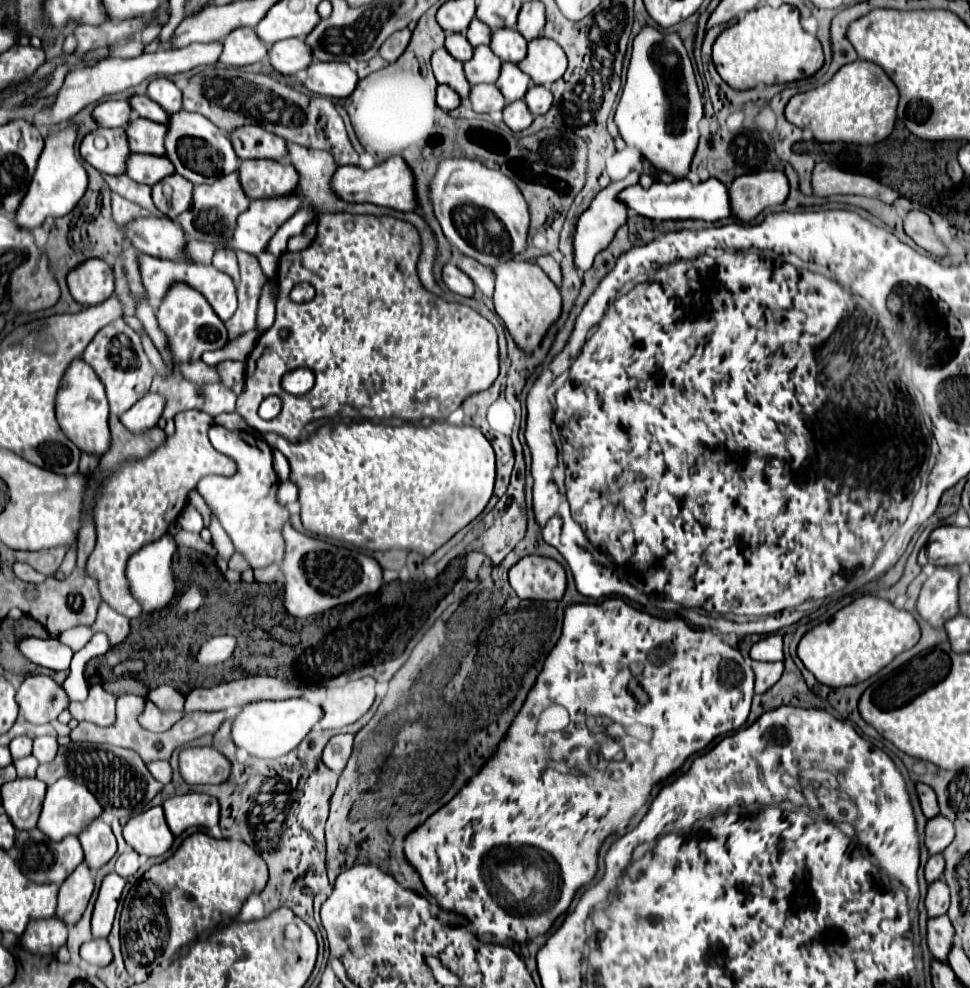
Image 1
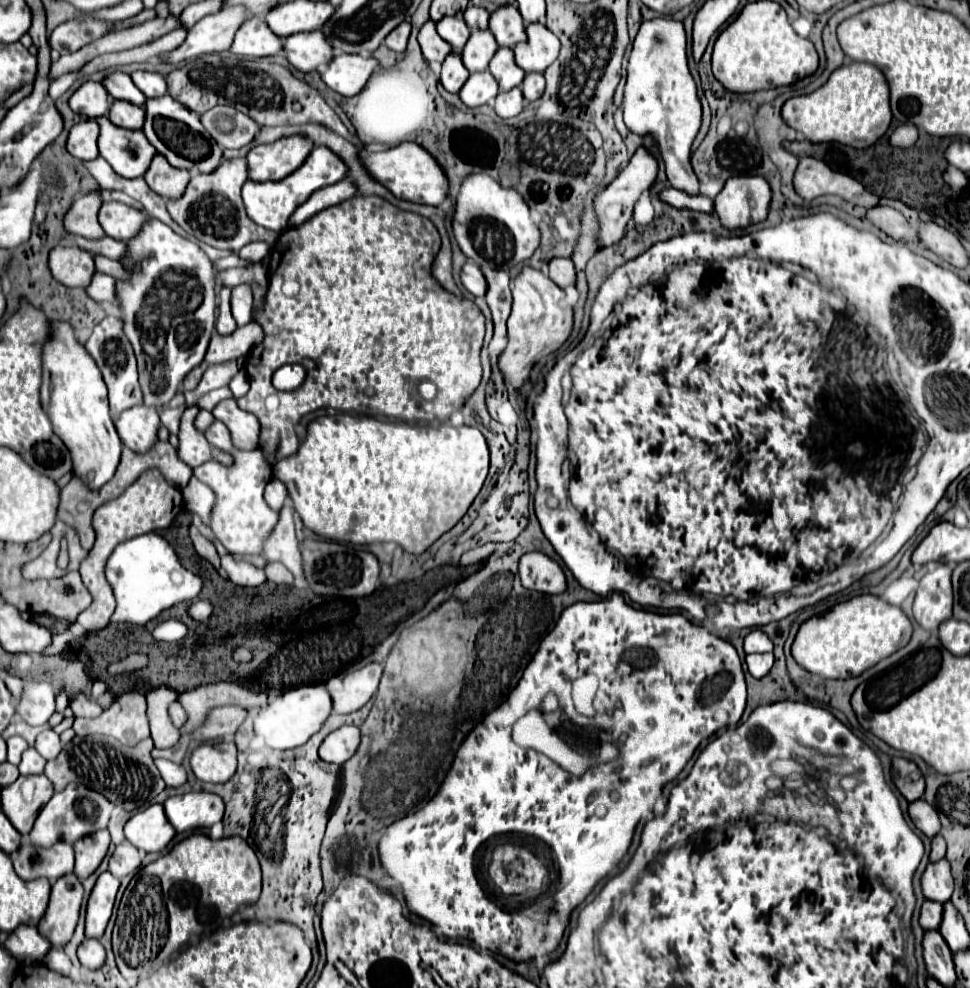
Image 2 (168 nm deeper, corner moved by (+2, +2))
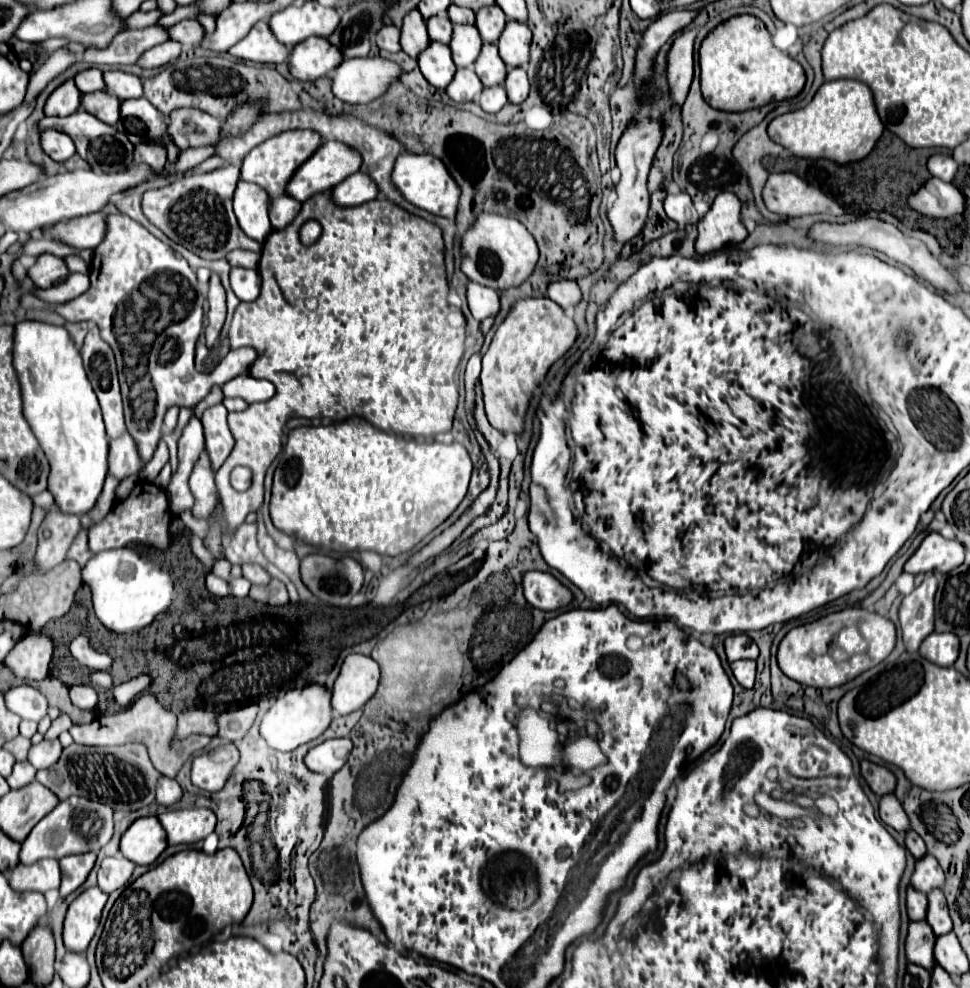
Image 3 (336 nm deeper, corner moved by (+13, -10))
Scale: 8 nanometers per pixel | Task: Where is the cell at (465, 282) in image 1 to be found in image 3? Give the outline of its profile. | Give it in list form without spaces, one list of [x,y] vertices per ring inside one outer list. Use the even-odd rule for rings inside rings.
[[[469,282],[467,302],[469,302],[471,314],[477,322],[481,322],[489,316],[495,316],[499,312],[499,294],[487,286],[477,284],[477,282]]]

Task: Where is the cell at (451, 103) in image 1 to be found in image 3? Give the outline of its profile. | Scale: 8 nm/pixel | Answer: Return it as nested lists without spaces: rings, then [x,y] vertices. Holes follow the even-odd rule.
[[[429,40],[429,46],[417,56],[417,62],[423,76],[429,80],[429,84],[441,90],[447,88],[447,84],[453,80],[455,70],[457,70],[451,58],[449,46],[435,44],[433,40]]]

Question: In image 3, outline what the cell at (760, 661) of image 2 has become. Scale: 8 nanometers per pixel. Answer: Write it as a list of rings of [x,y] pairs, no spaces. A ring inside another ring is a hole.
[[[737,660],[731,664],[731,672],[743,688],[753,688],[753,684],[755,684],[755,660]]]

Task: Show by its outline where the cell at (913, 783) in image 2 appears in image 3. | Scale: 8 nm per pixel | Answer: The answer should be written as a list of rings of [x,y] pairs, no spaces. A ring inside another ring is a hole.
[[[861,760],[861,776],[877,796],[895,790],[895,776],[885,766],[877,766],[869,760]]]

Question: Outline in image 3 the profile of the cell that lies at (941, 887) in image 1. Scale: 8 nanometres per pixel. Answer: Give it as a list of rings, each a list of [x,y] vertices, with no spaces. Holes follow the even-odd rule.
[[[925,854],[923,858],[919,858],[915,862],[911,884],[917,890],[921,890],[921,892],[927,894],[933,888],[943,888],[943,882],[945,882],[943,870],[939,868],[939,862],[931,854]]]

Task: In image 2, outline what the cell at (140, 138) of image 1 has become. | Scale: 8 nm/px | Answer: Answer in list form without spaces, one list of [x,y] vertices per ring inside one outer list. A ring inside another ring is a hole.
[[[116,100],[108,112],[108,118],[112,124],[118,124],[118,128],[130,128],[130,130],[142,130],[142,124],[146,120],[144,108],[138,108],[130,102]]]

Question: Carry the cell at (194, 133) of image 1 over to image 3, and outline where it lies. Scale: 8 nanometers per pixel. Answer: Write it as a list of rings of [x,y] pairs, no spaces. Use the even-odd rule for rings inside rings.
[[[143,96],[139,100],[125,100],[119,106],[119,114],[121,118],[117,122],[117,128],[127,134],[131,144],[145,140],[163,140],[169,160],[173,162],[177,158],[179,148],[167,136],[167,122],[151,102],[147,102]]]

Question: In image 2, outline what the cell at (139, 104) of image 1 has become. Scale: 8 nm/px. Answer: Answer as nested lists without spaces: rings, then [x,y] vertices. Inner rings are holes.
[[[116,72],[116,74],[108,76],[102,84],[108,90],[108,94],[116,100],[126,100],[126,102],[130,102],[134,106],[140,106],[140,108],[146,104],[146,96],[134,86],[134,82],[128,74]]]

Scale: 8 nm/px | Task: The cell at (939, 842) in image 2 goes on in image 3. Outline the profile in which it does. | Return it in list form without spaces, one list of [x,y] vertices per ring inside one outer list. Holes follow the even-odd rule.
[[[915,830],[905,832],[905,846],[913,854],[913,858],[923,858],[925,852],[927,852],[927,848],[923,844],[923,838]]]

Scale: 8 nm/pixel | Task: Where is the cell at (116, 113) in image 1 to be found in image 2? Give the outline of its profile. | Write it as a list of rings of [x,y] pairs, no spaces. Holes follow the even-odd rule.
[[[86,82],[82,84],[70,98],[70,108],[72,112],[86,116],[86,118],[98,118],[98,116],[108,116],[112,96],[106,92],[106,88],[98,82]]]

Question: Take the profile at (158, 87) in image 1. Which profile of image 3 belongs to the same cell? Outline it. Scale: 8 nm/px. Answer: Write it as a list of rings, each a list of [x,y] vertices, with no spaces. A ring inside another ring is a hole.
[[[107,70],[107,72],[103,72],[103,80],[107,84],[107,92],[117,96],[119,100],[143,96],[141,80],[135,74],[129,74],[123,70]]]

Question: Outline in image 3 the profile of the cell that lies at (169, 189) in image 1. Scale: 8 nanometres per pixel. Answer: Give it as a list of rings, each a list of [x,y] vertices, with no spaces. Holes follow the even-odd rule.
[[[137,144],[135,162],[145,162],[151,168],[161,170],[167,164],[167,154],[163,152],[163,144]]]

